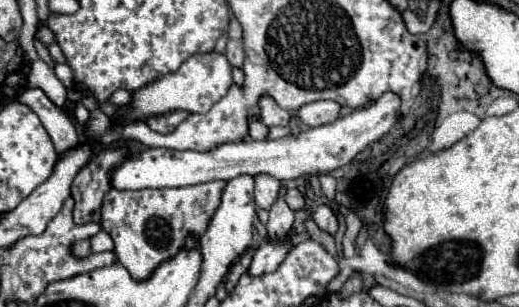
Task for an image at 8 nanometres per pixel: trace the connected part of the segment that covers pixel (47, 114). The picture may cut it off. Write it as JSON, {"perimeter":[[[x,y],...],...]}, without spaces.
{"perimeter":[[[25,88],[19,96],[17,102],[27,104],[41,120],[43,128],[53,140],[53,146],[57,150],[57,156],[61,158],[67,150],[75,148],[79,144],[77,130],[73,118],[67,114],[65,108],[57,108],[43,90],[39,88]]]}

